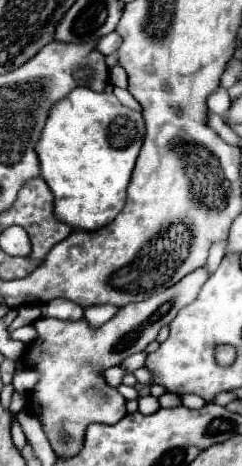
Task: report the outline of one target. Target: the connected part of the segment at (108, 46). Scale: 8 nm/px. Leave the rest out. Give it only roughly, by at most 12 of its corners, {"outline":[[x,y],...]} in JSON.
{"outline":[[112,32],[98,40],[98,52],[116,54],[122,38]]}

